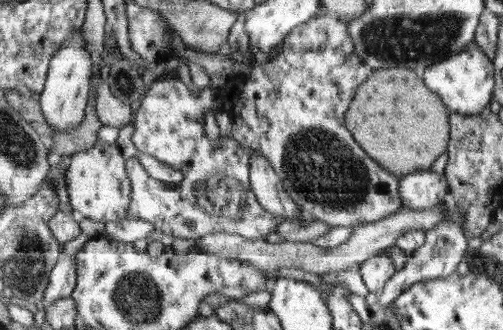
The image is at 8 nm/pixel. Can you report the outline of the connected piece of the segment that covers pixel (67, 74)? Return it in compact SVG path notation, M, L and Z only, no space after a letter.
M82 26L80 30L72 32L72 36L64 42L62 50L51 60L45 89L39 98L44 116L55 130L53 135L78 128L86 118L94 76L94 56L86 50L86 45L88 45L88 40L84 36L84 26Z

